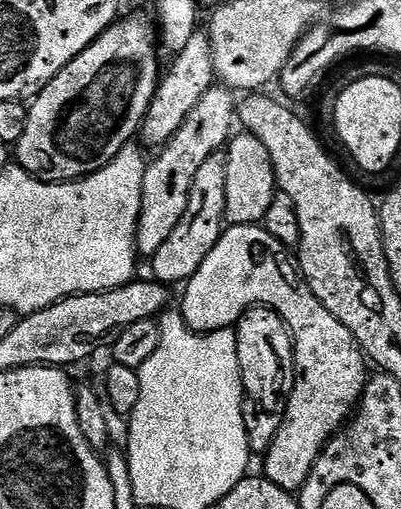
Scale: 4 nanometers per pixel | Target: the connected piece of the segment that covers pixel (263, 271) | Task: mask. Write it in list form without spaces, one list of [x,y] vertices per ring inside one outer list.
[[[260,224],[229,225],[215,247],[211,247],[207,259],[203,259],[199,271],[184,282],[184,289],[179,308],[193,333],[233,329],[247,310],[266,305],[283,318],[293,334],[297,381],[289,396],[285,420],[263,454],[263,475],[279,487],[300,490],[309,480],[325,444],[348,422],[361,400],[367,380],[365,354],[351,331],[347,331],[347,327],[343,327],[343,323],[339,323],[339,319],[335,319],[310,291],[294,254]]]

